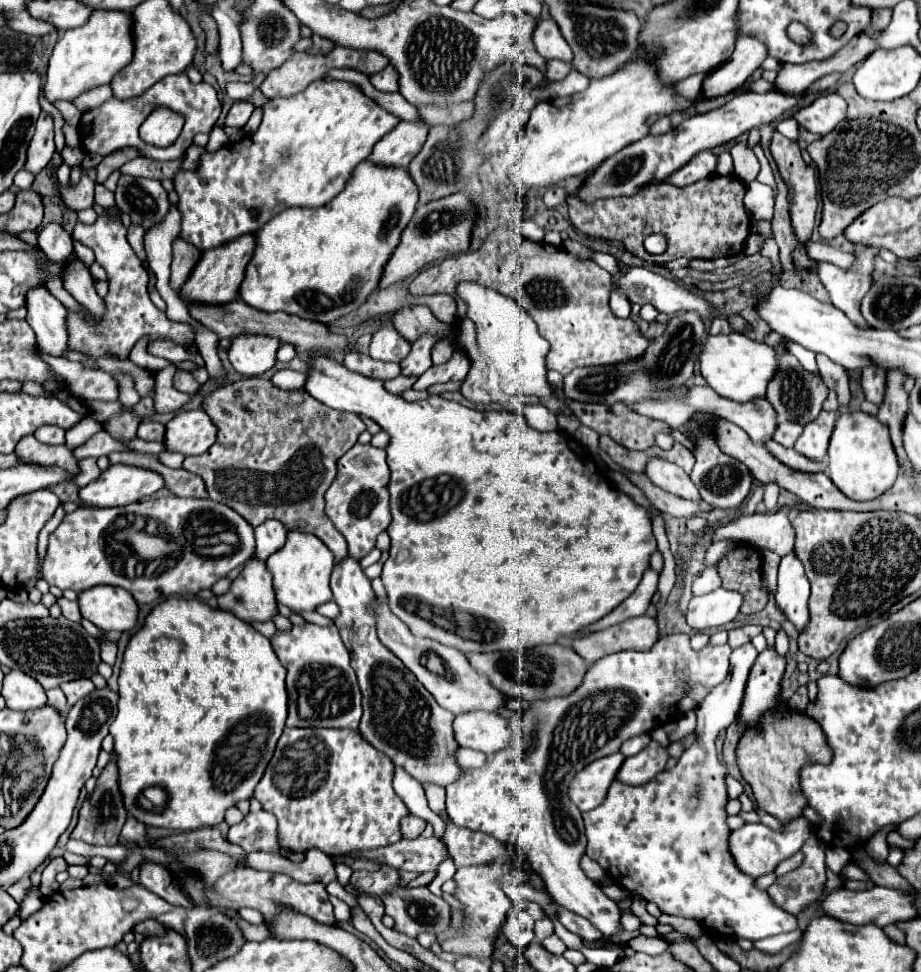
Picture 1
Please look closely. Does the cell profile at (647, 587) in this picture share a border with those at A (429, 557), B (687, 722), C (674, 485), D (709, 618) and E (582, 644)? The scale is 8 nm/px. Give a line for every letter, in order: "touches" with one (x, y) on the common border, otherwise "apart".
A: touches (616, 605)
B: apart
C: apart
D: apart
E: touches (612, 625)

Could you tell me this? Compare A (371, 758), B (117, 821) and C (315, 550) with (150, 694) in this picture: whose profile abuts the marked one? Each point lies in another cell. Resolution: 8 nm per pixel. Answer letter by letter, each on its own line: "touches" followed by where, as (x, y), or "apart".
A: touches (268, 763)
B: touches (118, 770)
C: apart

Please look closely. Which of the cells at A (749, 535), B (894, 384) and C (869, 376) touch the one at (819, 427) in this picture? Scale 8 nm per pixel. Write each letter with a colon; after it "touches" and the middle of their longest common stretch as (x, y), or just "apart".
A: apart
B: apart
C: apart

